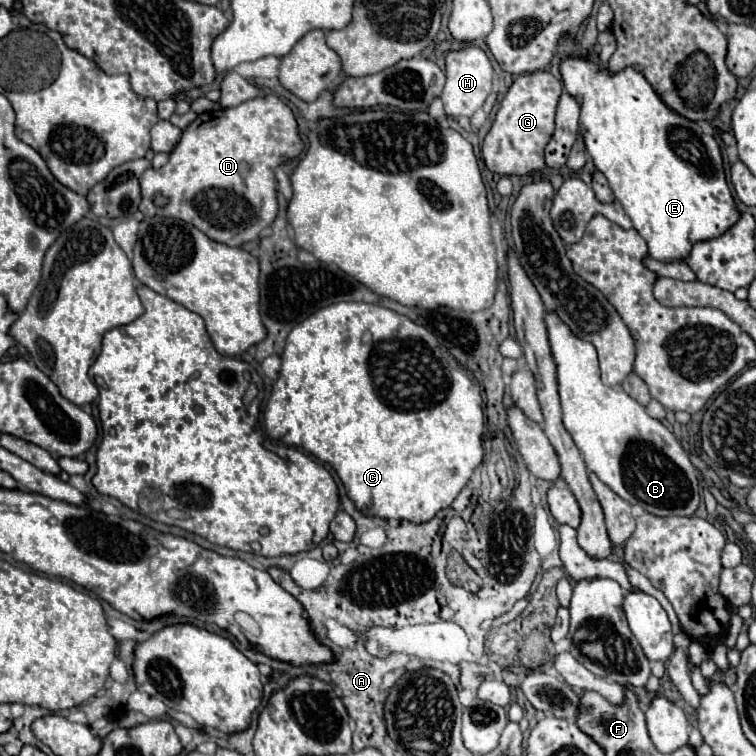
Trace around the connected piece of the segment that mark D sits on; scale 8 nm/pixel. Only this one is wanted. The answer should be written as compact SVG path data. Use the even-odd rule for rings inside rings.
M274 94L246 100L234 108L218 108L198 114L198 118L182 132L182 138L172 150L168 164L164 164L162 168L148 168L142 174L140 212L146 218L170 216L184 220L186 224L202 230L210 240L222 242L226 246L242 246L244 242L252 242L264 228L272 224L278 214L274 168L284 158L298 156L302 152L302 146L304 144L298 138L298 126L292 110ZM156 192L162 192L170 200L166 208L154 206L152 198Z

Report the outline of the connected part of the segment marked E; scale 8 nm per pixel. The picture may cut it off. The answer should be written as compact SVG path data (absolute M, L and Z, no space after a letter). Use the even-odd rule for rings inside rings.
M596 52L582 58L566 56L560 62L564 90L580 98L580 136L594 166L606 176L616 200L624 206L638 234L648 242L650 256L660 262L674 262L688 256L694 242L710 240L726 232L736 220L738 210L724 178L720 148L712 134L706 134L698 122L674 114L638 70L628 66L618 74L598 64Z

